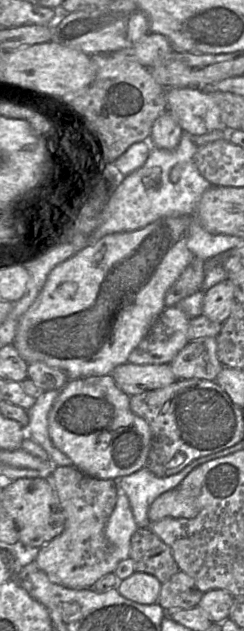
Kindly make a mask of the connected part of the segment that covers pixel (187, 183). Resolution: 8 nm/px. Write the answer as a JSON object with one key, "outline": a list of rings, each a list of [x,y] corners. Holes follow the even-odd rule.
{"outline":[[[184,133],[180,139],[178,146],[172,150],[166,150],[153,147],[146,162],[142,167],[131,174],[121,178],[116,190],[111,195],[109,201],[99,215],[99,224],[90,235],[90,244],[96,243],[106,235],[121,232],[130,232],[141,229],[159,218],[166,216],[195,216],[197,205],[203,195],[212,185],[199,173],[195,162],[194,155],[198,146],[194,143],[192,136]],[[174,166],[181,167],[181,175],[176,183],[171,182],[169,175]],[[151,173],[160,174],[160,182],[152,188],[146,188],[144,179]]]}

